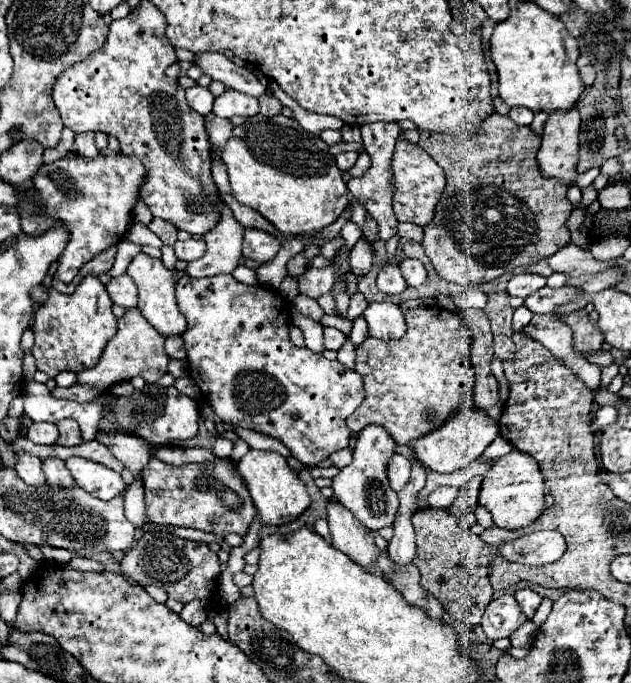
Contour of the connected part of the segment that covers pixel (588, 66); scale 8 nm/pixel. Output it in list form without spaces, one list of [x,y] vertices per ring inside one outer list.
[[[580,57],[578,59],[578,69],[580,69],[580,77],[586,85],[592,85],[594,79],[596,79],[596,71],[594,71],[594,65],[590,63],[588,57]]]

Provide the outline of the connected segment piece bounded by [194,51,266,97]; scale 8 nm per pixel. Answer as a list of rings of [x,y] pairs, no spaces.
[[[218,51],[196,53],[194,65],[198,65],[204,75],[216,81],[222,81],[228,89],[236,89],[252,97],[262,97],[262,93],[266,93],[266,87],[258,83],[252,71],[248,71],[246,67],[234,65],[224,53],[218,53]]]

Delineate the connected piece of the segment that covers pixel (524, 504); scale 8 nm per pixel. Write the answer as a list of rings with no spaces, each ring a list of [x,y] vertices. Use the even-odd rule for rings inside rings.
[[[518,449],[496,459],[482,481],[480,505],[492,513],[494,523],[498,527],[508,529],[508,531],[516,531],[516,529],[528,527],[534,521],[538,521],[540,515],[546,511],[544,477],[538,469],[538,463],[530,455],[526,455]]]

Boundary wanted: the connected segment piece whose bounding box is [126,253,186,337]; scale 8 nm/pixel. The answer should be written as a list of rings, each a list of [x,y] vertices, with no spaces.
[[[144,253],[136,255],[126,271],[136,287],[138,287],[138,309],[142,311],[142,317],[164,337],[172,337],[172,335],[182,335],[186,331],[186,319],[184,315],[180,313],[178,305],[176,305],[176,297],[174,297],[174,287],[176,287],[176,281],[174,281],[174,275],[170,269],[166,269],[162,265],[160,259],[152,259]]]

